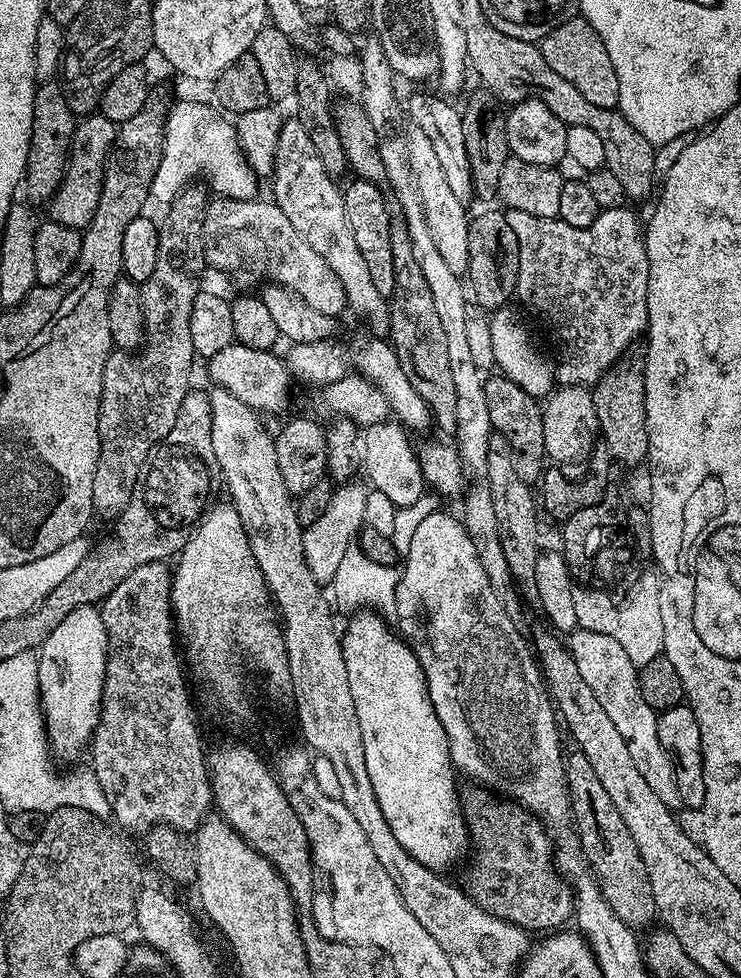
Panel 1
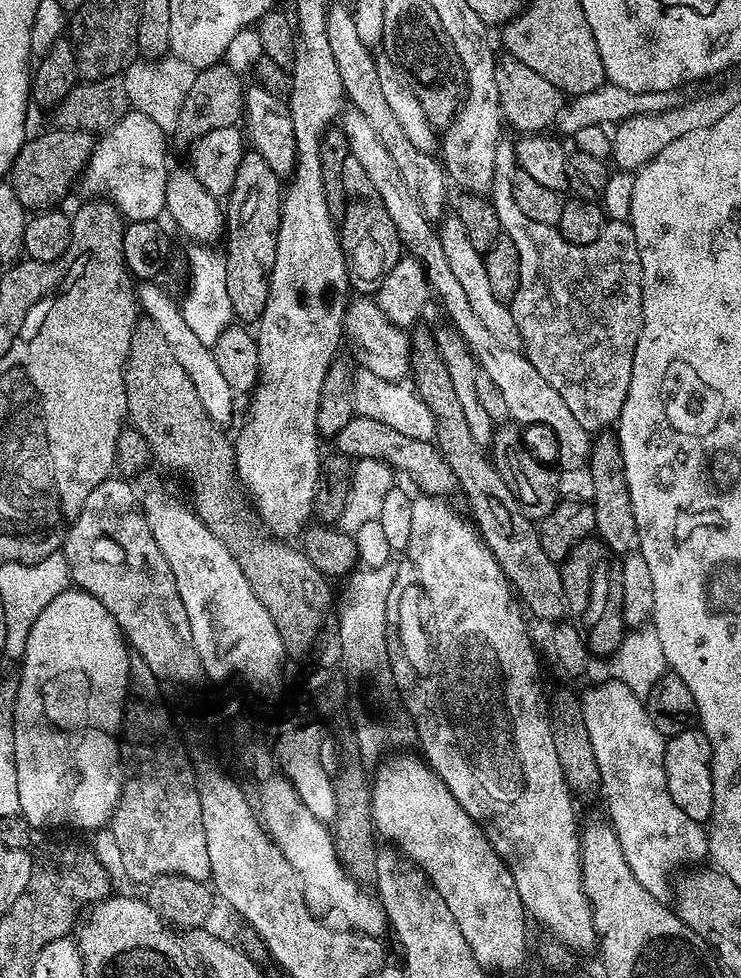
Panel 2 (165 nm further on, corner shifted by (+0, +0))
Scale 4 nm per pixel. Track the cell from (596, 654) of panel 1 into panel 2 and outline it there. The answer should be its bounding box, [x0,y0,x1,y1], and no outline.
[580,678,708,900]

